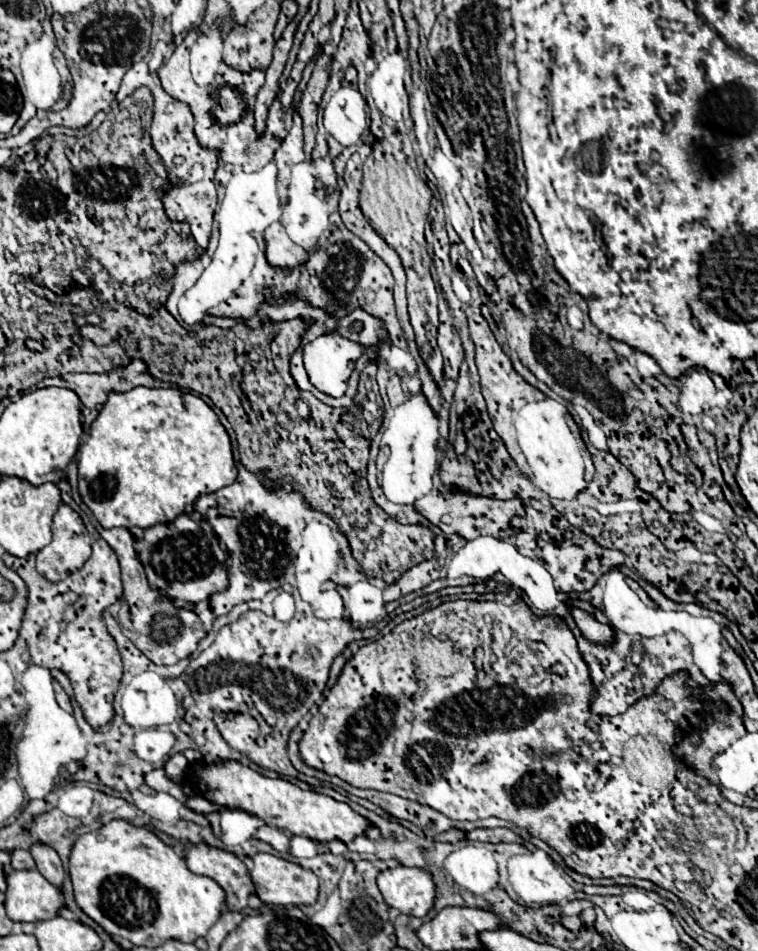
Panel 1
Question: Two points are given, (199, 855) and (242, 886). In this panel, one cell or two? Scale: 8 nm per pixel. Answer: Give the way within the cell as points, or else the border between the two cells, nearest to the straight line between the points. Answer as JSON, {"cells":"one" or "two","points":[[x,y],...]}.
{"cells":"one","points":[[220,869]]}

